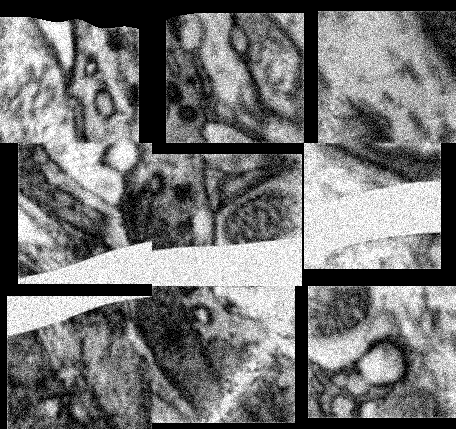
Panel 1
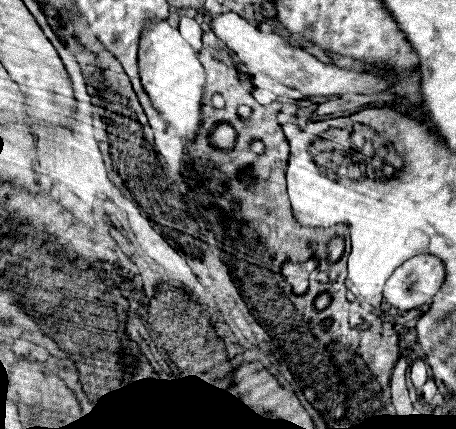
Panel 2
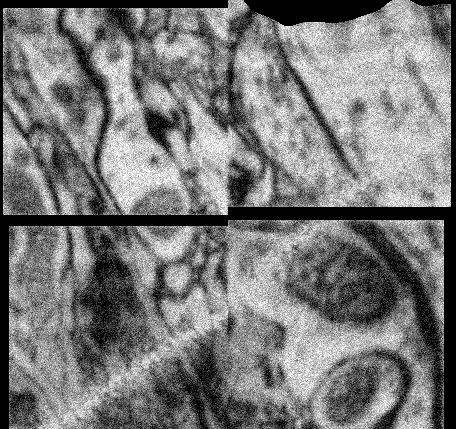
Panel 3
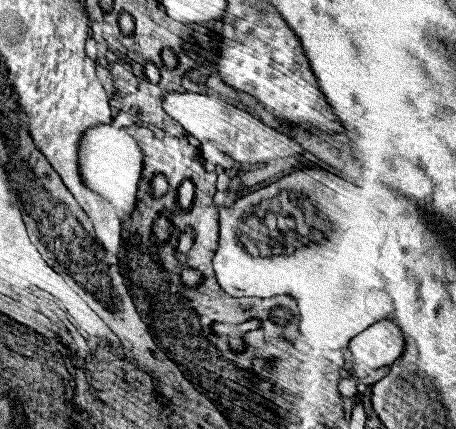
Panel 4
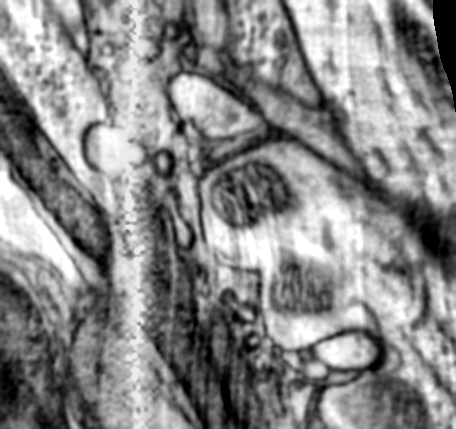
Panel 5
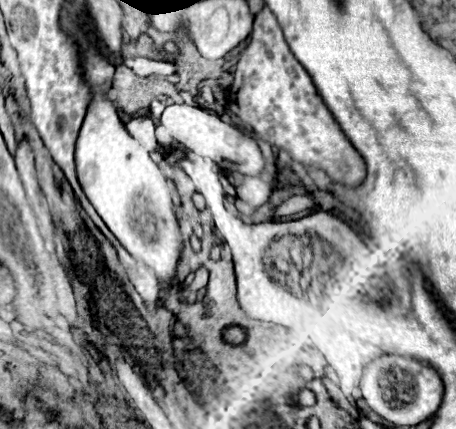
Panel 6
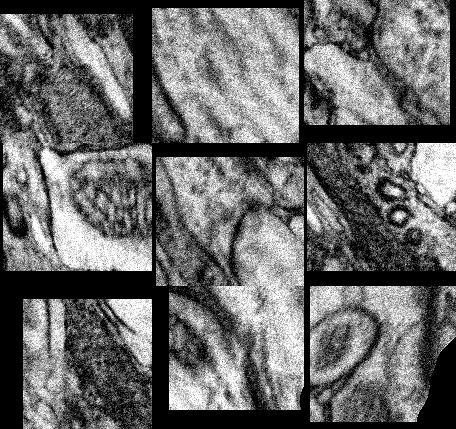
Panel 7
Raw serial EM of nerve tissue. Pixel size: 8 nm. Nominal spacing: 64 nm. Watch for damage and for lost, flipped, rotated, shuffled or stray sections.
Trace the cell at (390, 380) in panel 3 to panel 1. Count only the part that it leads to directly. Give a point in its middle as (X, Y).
(386, 364)

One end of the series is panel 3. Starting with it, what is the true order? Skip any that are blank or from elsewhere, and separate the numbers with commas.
3, 6, 7, 2, 4, 5, 1

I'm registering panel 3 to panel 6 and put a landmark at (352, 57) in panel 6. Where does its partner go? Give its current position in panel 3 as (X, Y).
(352, 61)

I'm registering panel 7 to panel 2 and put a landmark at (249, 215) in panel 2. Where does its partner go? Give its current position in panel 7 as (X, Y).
(19, 254)

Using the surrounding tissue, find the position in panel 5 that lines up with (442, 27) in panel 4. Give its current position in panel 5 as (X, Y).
(416, 25)

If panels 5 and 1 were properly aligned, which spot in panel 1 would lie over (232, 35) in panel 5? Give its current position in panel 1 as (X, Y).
(247, 89)

